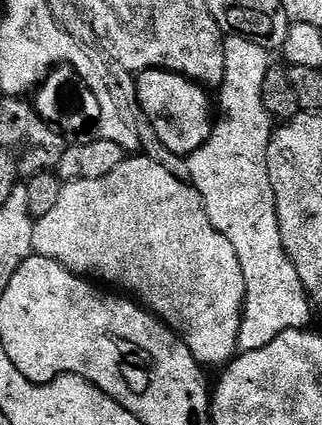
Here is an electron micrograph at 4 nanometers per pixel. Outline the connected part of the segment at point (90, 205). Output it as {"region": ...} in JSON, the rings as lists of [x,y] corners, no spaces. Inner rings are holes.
{"region":[[[130,155],[116,171],[101,179],[65,182],[54,210],[35,220],[32,243],[37,256],[52,259],[79,277],[113,287],[141,303],[178,334],[199,365],[222,367],[239,352],[242,308],[246,306],[246,276],[240,271],[236,247],[224,239],[219,229],[212,227],[202,196],[193,184],[176,179],[172,171],[160,167],[151,157]]]}

